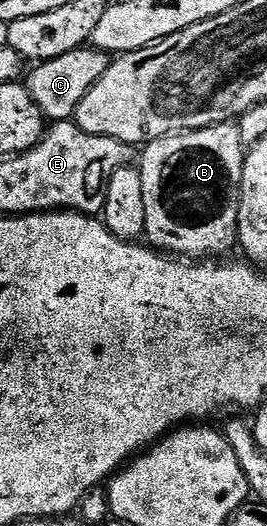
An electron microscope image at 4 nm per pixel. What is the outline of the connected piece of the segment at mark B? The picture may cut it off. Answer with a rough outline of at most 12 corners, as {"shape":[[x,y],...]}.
{"shape":[[235,123],[143,145],[144,236],[204,262],[237,247]]}

